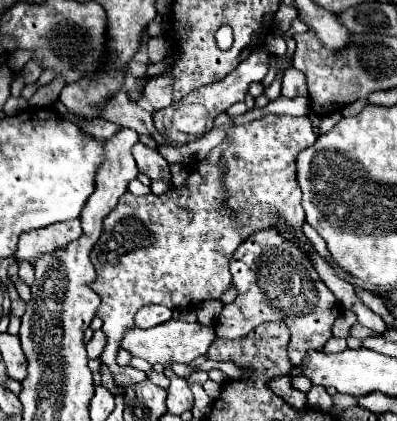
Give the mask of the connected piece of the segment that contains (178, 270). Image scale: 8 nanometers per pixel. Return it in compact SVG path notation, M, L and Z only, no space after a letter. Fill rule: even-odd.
M221 113L215 119L215 127L221 127L231 141L229 147L221 153L217 163L209 159L199 161L187 177L187 185L173 187L163 195L143 195L135 197L129 191L121 197L117 207L105 217L103 233L93 247L93 265L97 269L97 279L93 291L101 297L97 317L103 319L103 331L107 333L107 347L101 353L101 359L107 363L115 381L123 386L137 384L147 375L133 367L119 366L115 357L119 351L117 341L121 333L131 329L135 323L135 313L151 303L165 305L169 309L191 309L207 299L219 299L231 287L229 257L233 251L255 231L267 227L285 225L293 229L295 237L305 241L303 223L305 211L301 207L301 187L297 183L297 155L311 147L317 139L313 133L311 117L283 117L283 115L265 115L245 125L233 123L227 113ZM221 161L227 165L227 173L221 171Z

